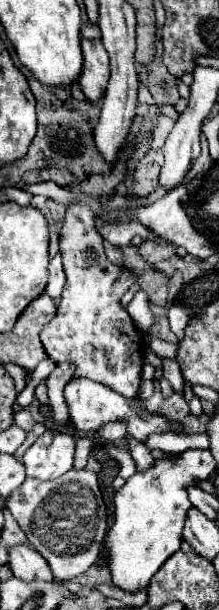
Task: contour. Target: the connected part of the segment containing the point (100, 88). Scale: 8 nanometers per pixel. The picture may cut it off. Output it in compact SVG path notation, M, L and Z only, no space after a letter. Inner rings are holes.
M82 38L82 52L84 52L84 66L78 78L78 84L88 100L96 102L108 84L110 68L108 68L108 54L100 40Z

